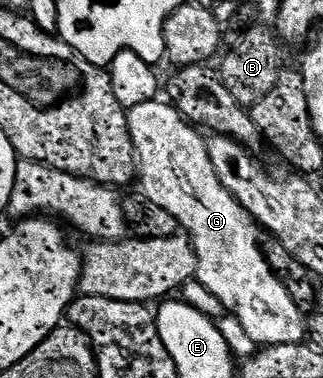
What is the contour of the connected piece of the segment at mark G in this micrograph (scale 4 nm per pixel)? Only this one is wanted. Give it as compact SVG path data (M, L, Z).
M168 101L135 105L128 108L127 114L135 167L138 172L141 170L140 190L151 197L151 201L156 201L160 207L167 209L167 213L175 217L178 228L191 240L197 255L196 282L203 284L223 303L226 312L238 319L251 340L258 345L270 347L302 342L307 335L306 316L301 316L302 308L291 299L291 294L287 293L279 277L264 259L257 220L246 213L243 205L239 205L237 198L223 185L223 181L219 181L219 173L215 173L215 165L211 165L202 132L185 116L180 115L177 108Z

